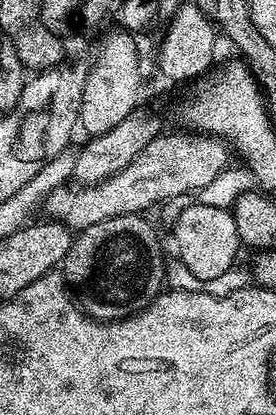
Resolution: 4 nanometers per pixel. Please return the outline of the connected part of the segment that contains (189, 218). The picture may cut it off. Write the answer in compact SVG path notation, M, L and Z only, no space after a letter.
M198 200L192 201L192 206L184 205L183 211L177 215L173 229L176 250L174 253L201 284L205 280L213 280L216 276L229 272L229 268L236 265L238 258L235 257L238 256L239 250L241 251L241 243L230 209L213 208L209 204L201 204Z

